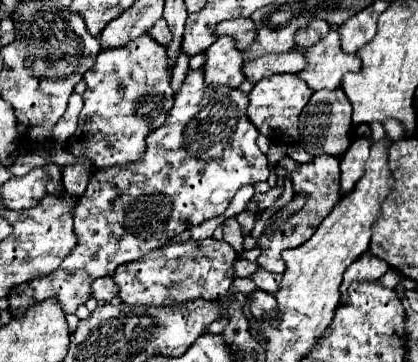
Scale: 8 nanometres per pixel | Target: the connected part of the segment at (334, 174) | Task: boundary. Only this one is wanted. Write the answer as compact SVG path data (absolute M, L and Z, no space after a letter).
M317 156L313 158L311 162L307 164L301 164L297 170L289 172L289 170L283 170L283 168L273 168L273 172L279 176L279 178L289 178L291 180L291 186L293 186L293 192L295 194L305 194L307 196L307 202L305 206L293 216L293 218L287 218L287 220L277 220L275 224L271 224L263 234L261 238L257 240L257 246L261 248L261 256L257 258L257 264L269 272L277 272L277 274L283 274L285 272L285 262L281 258L281 252L287 250L287 248L297 248L301 244L305 244L313 232L317 230L317 226L323 222L323 218L331 212L331 208L339 202L341 198L341 188L339 188L339 158L335 156Z

